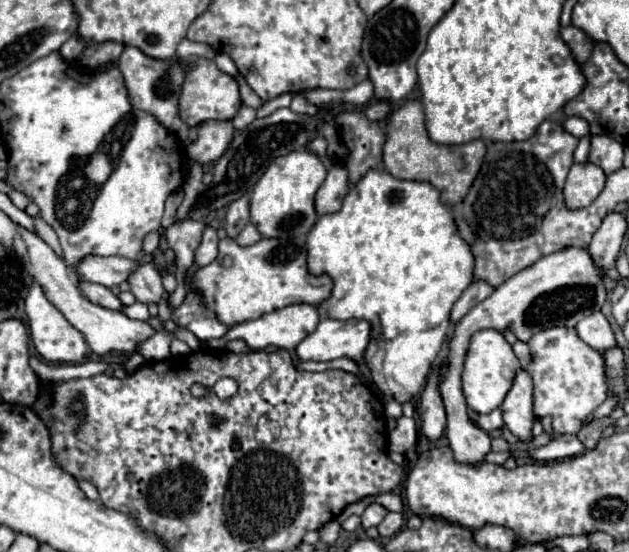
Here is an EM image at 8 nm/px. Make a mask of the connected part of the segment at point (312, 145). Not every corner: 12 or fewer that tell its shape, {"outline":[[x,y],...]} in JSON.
{"outline":[[317,135],[305,145],[319,157],[327,155],[325,137]]}

